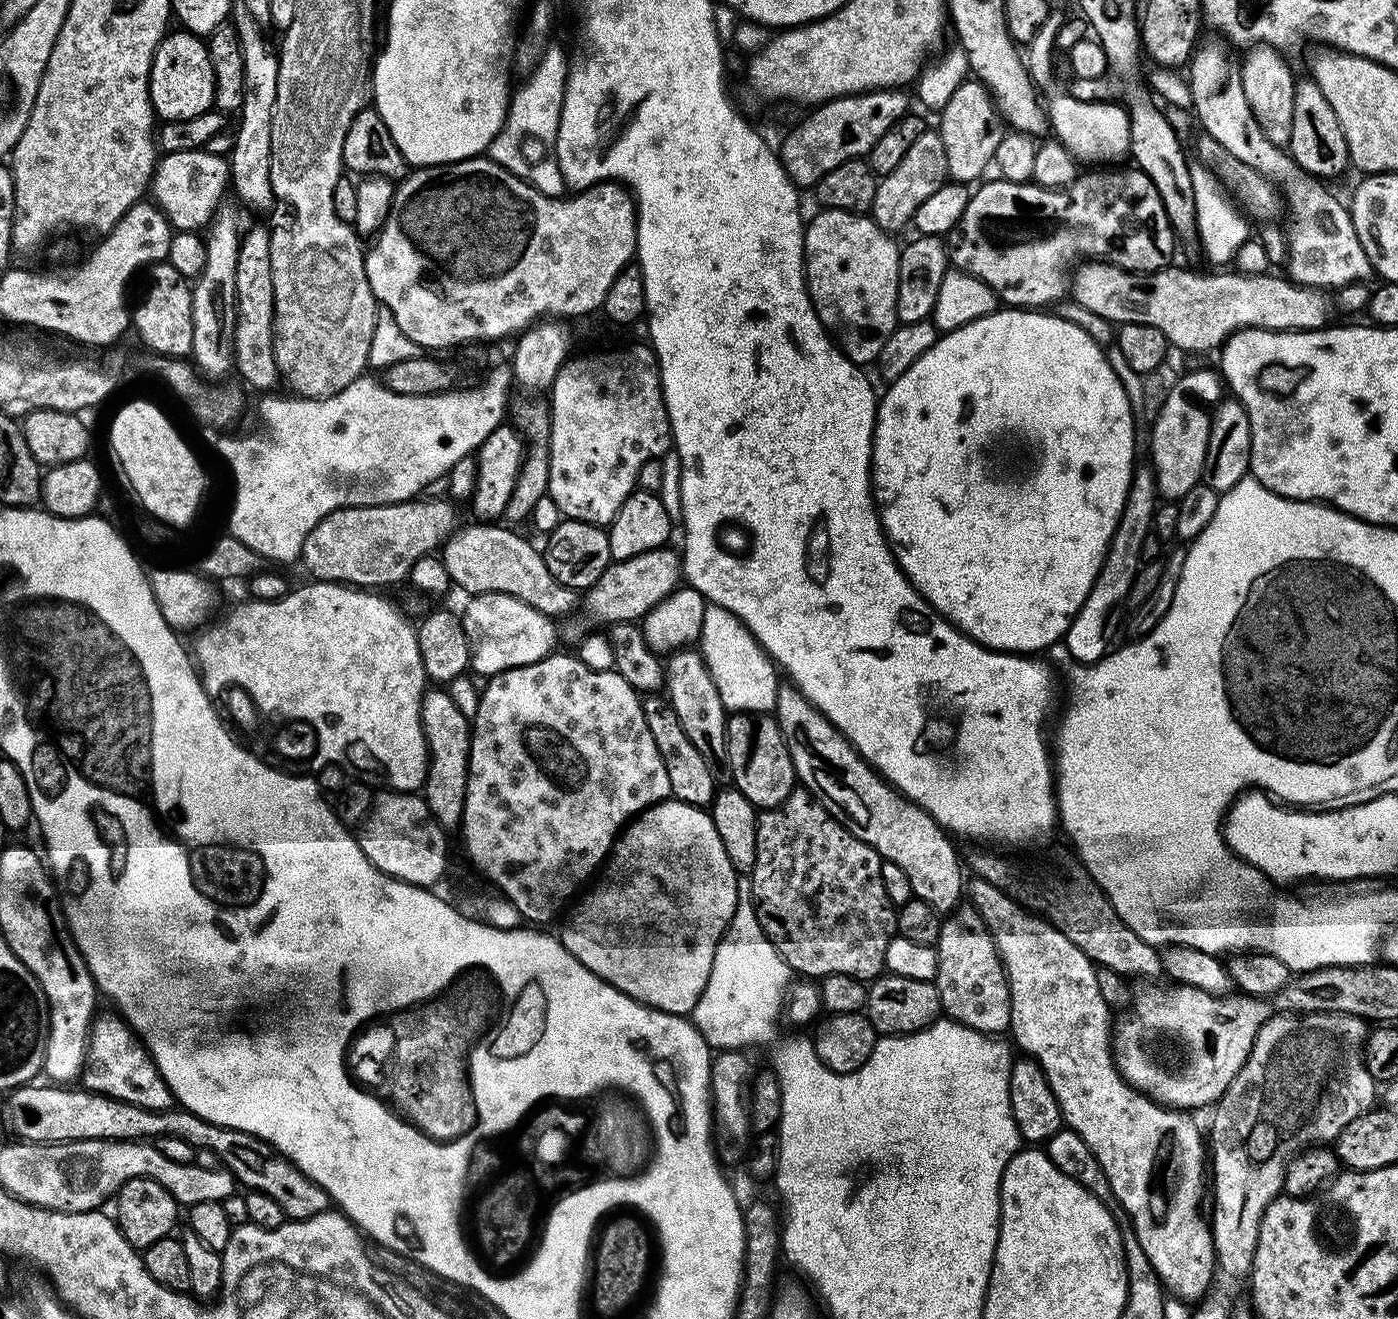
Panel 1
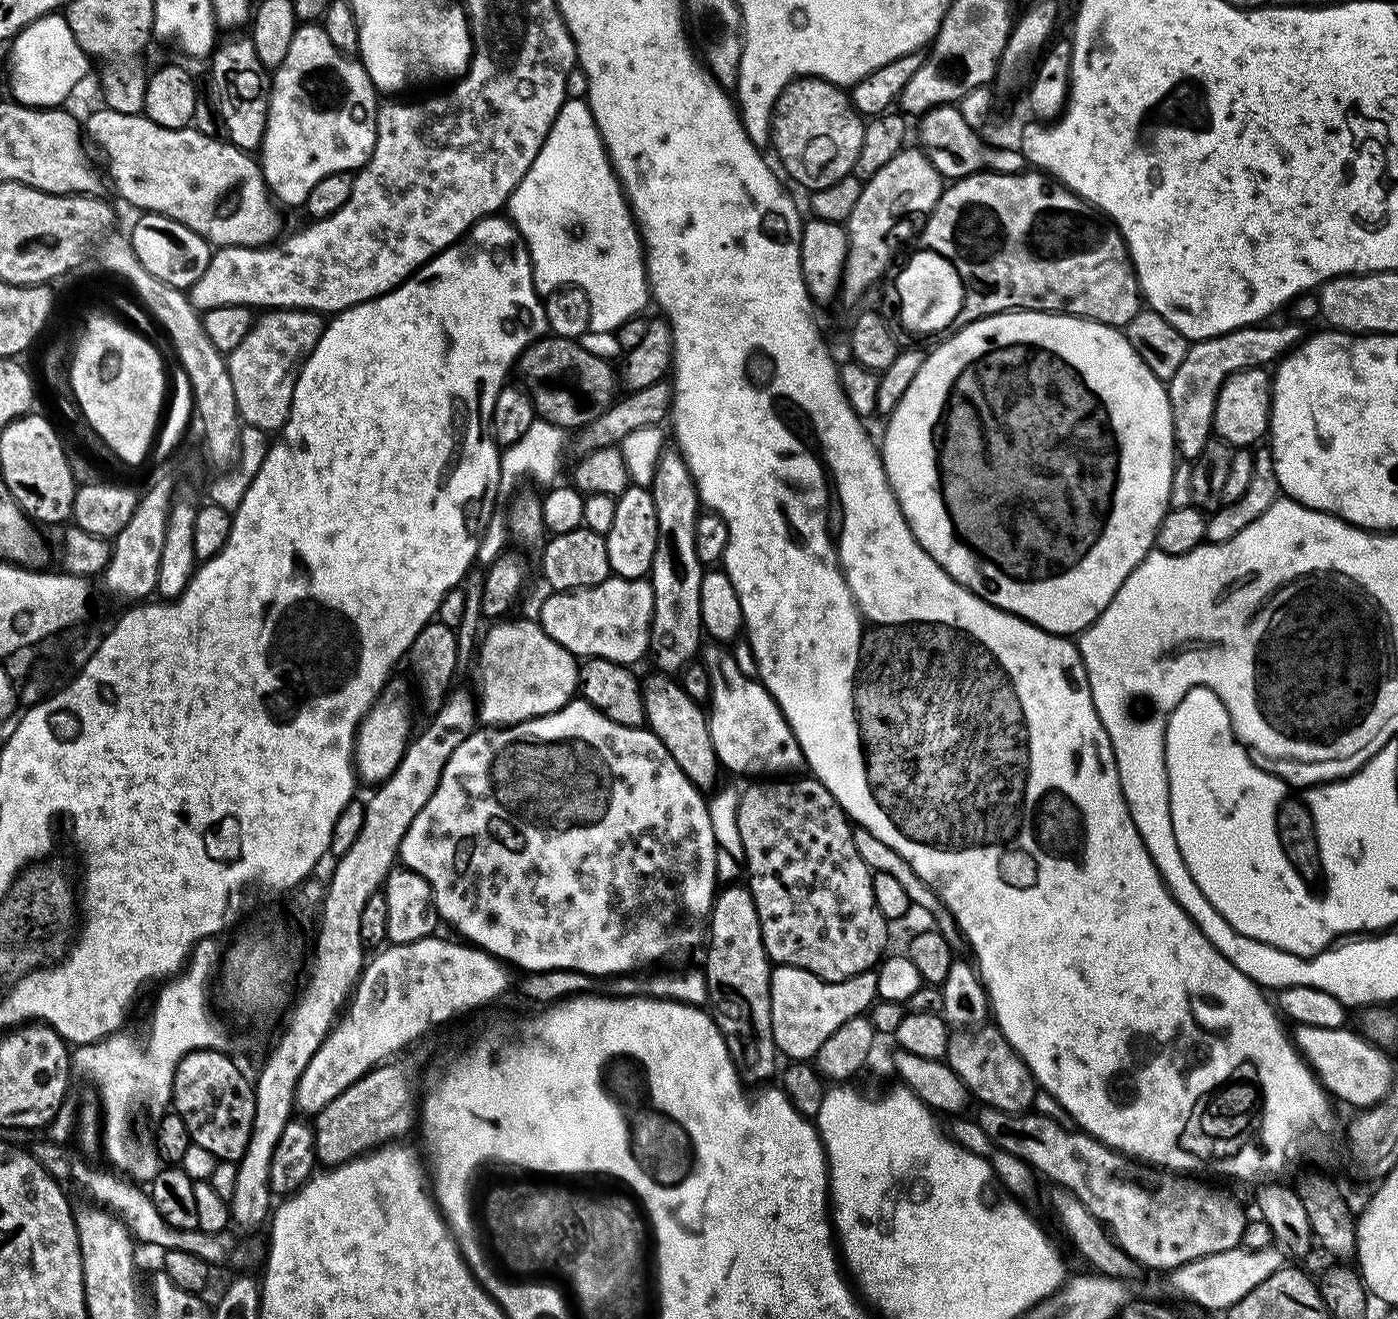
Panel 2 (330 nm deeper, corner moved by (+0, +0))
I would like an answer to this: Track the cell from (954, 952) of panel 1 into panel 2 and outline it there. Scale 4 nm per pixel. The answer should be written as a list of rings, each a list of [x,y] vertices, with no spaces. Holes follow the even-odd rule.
[[[981,1026],[953,1031],[948,1038],[946,1062],[967,1086],[969,1093],[981,1100],[981,1105],[1013,1114],[1024,1114],[1031,1109],[1028,1107],[1038,1093],[1038,1085],[1024,1064],[1024,1059],[1008,1045],[999,1028]]]

